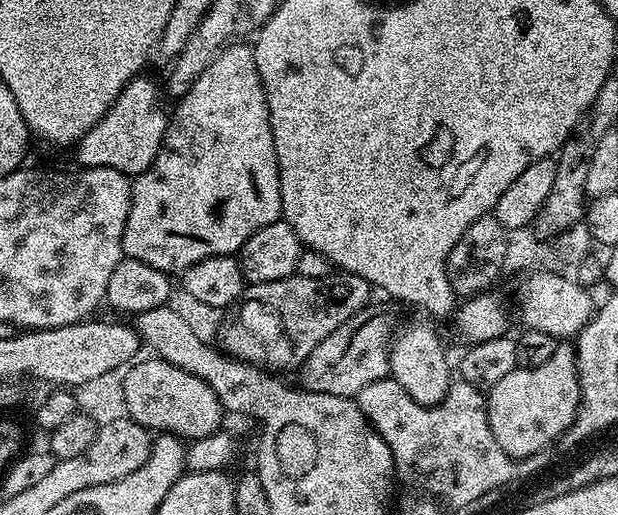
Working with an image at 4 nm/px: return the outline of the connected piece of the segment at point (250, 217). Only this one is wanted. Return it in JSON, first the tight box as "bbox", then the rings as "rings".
{"bbox":[122,40,282,276],"rings":[[[239,40],[225,46],[219,54],[200,72],[200,76],[190,85],[188,92],[182,98],[177,99],[174,115],[169,115],[168,125],[164,130],[164,149],[155,154],[150,166],[137,179],[133,179],[130,187],[130,211],[128,220],[124,224],[124,236],[122,237],[122,252],[125,257],[144,260],[144,264],[152,264],[152,268],[162,270],[171,276],[181,275],[183,270],[192,268],[200,260],[208,260],[212,256],[237,255],[242,245],[260,228],[279,221],[282,218],[282,193],[280,192],[280,176],[278,175],[278,161],[276,160],[276,148],[274,137],[270,127],[270,113],[266,103],[266,89],[262,87],[260,72],[256,68],[256,56],[253,45]]]}

